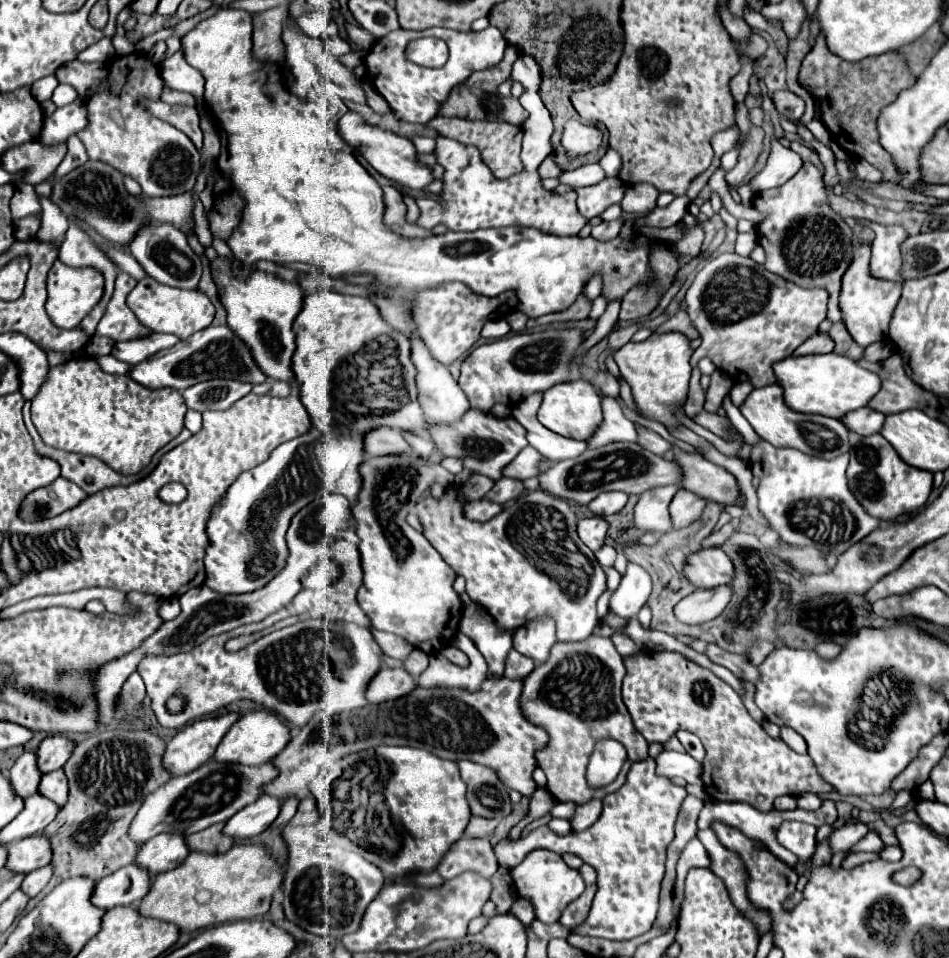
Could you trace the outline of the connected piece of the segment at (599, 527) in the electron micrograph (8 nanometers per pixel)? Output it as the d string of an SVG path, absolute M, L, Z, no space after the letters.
M591 516L591 518L579 520L579 538L581 538L593 552L597 552L597 550L605 544L607 530L609 530L609 524L607 524L605 518L601 518L601 516Z

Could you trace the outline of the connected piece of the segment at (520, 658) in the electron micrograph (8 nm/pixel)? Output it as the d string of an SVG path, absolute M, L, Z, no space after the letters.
M511 650L511 652L509 652L507 666L505 666L505 676L507 676L507 678L513 678L513 680L523 680L533 668L535 668L533 660L529 660L527 656Z

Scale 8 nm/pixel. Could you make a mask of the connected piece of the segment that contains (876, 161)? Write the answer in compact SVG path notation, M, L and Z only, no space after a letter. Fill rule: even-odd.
M817 36L813 50L803 60L803 66L799 72L799 82L803 88L811 90L819 98L821 118L823 120L833 118L835 122L839 122L843 132L853 140L853 144L855 144L853 154L857 158L865 158L875 168L879 168L883 172L883 180L897 182L899 180L897 168L893 166L891 156L879 144L875 120L883 106L891 104L901 90L913 86L913 82L915 82L915 76L907 70L901 54L887 52L887 54L871 56L871 58L865 58L859 62L845 62L827 50L823 36Z

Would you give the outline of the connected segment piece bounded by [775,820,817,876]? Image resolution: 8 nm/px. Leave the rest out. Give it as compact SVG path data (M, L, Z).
M797 820L781 822L781 826L775 832L777 842L797 856L799 876L805 874L805 870L811 864L811 858L815 854L815 844L817 844L815 832L817 832L815 826L805 824L805 822L797 822Z

